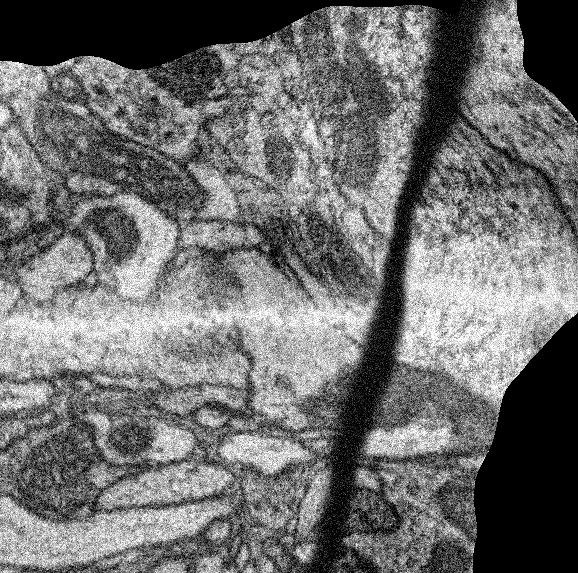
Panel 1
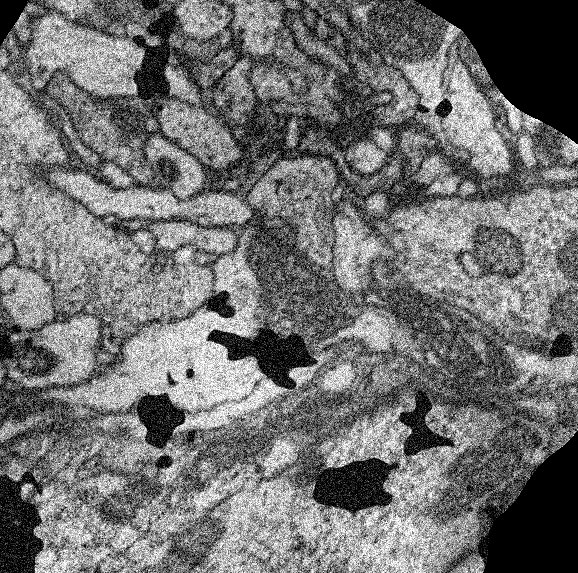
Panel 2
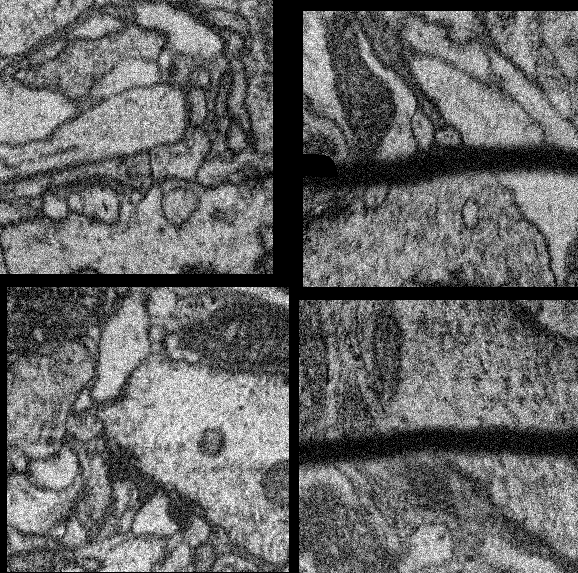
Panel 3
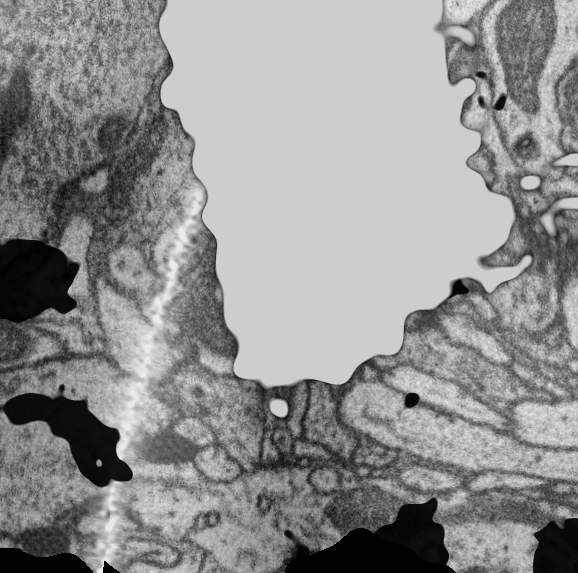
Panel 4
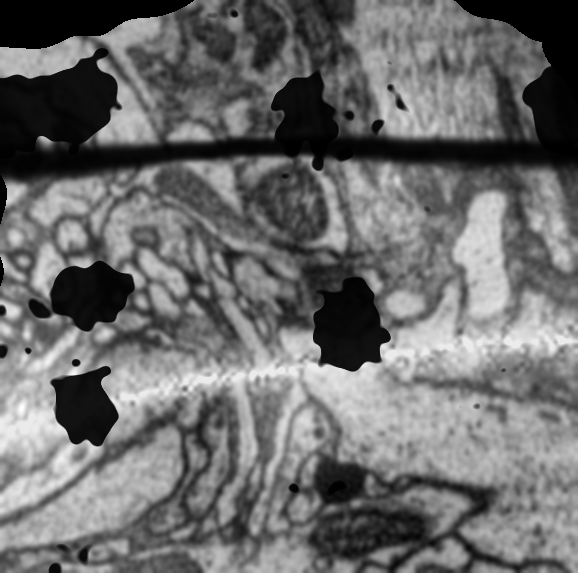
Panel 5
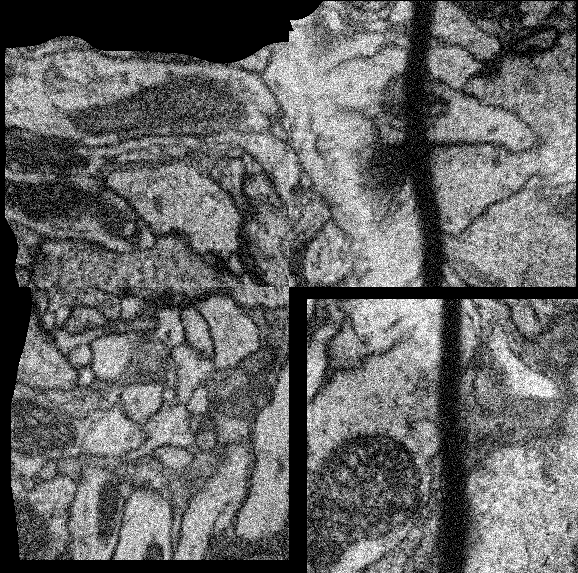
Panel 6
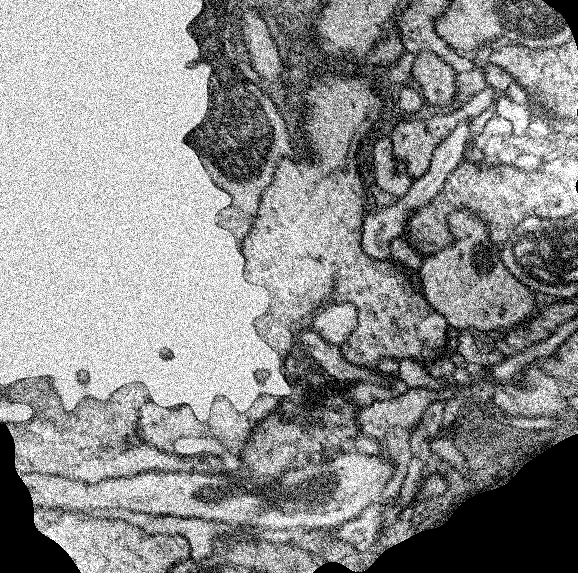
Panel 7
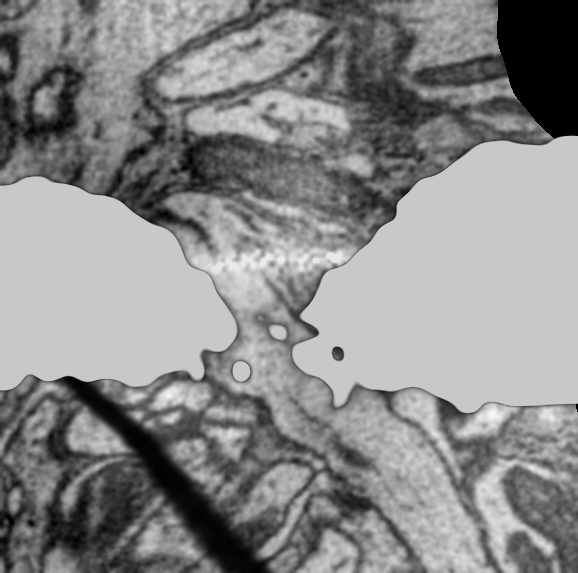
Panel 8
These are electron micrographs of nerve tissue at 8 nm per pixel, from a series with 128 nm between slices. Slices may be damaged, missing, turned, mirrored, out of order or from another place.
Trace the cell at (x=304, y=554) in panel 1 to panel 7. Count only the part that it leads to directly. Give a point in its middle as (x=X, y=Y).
(x=406, y=411)

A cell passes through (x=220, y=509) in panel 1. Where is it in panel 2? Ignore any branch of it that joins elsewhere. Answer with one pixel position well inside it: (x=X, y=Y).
(x=105, y=65)

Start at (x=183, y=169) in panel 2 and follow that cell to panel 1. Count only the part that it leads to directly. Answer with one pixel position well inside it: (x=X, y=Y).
(x=134, y=441)

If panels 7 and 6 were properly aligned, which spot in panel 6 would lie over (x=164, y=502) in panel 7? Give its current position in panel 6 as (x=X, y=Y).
(x=498, y=119)

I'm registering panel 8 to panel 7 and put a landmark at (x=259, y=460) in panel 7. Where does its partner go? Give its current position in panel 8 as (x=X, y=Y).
(x=12, y=166)

